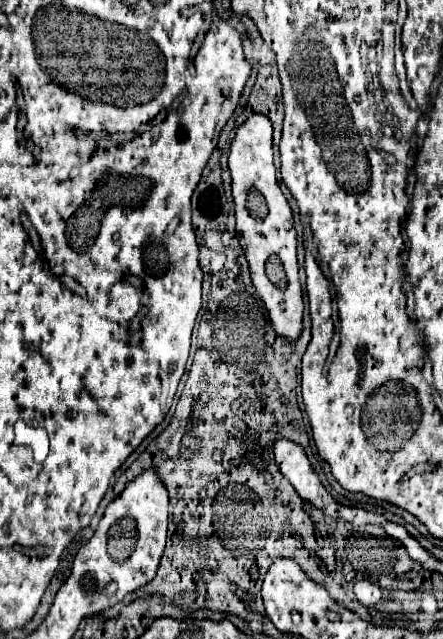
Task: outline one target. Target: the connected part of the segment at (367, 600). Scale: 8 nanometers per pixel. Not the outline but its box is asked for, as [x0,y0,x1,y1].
[353,581,381,607]

